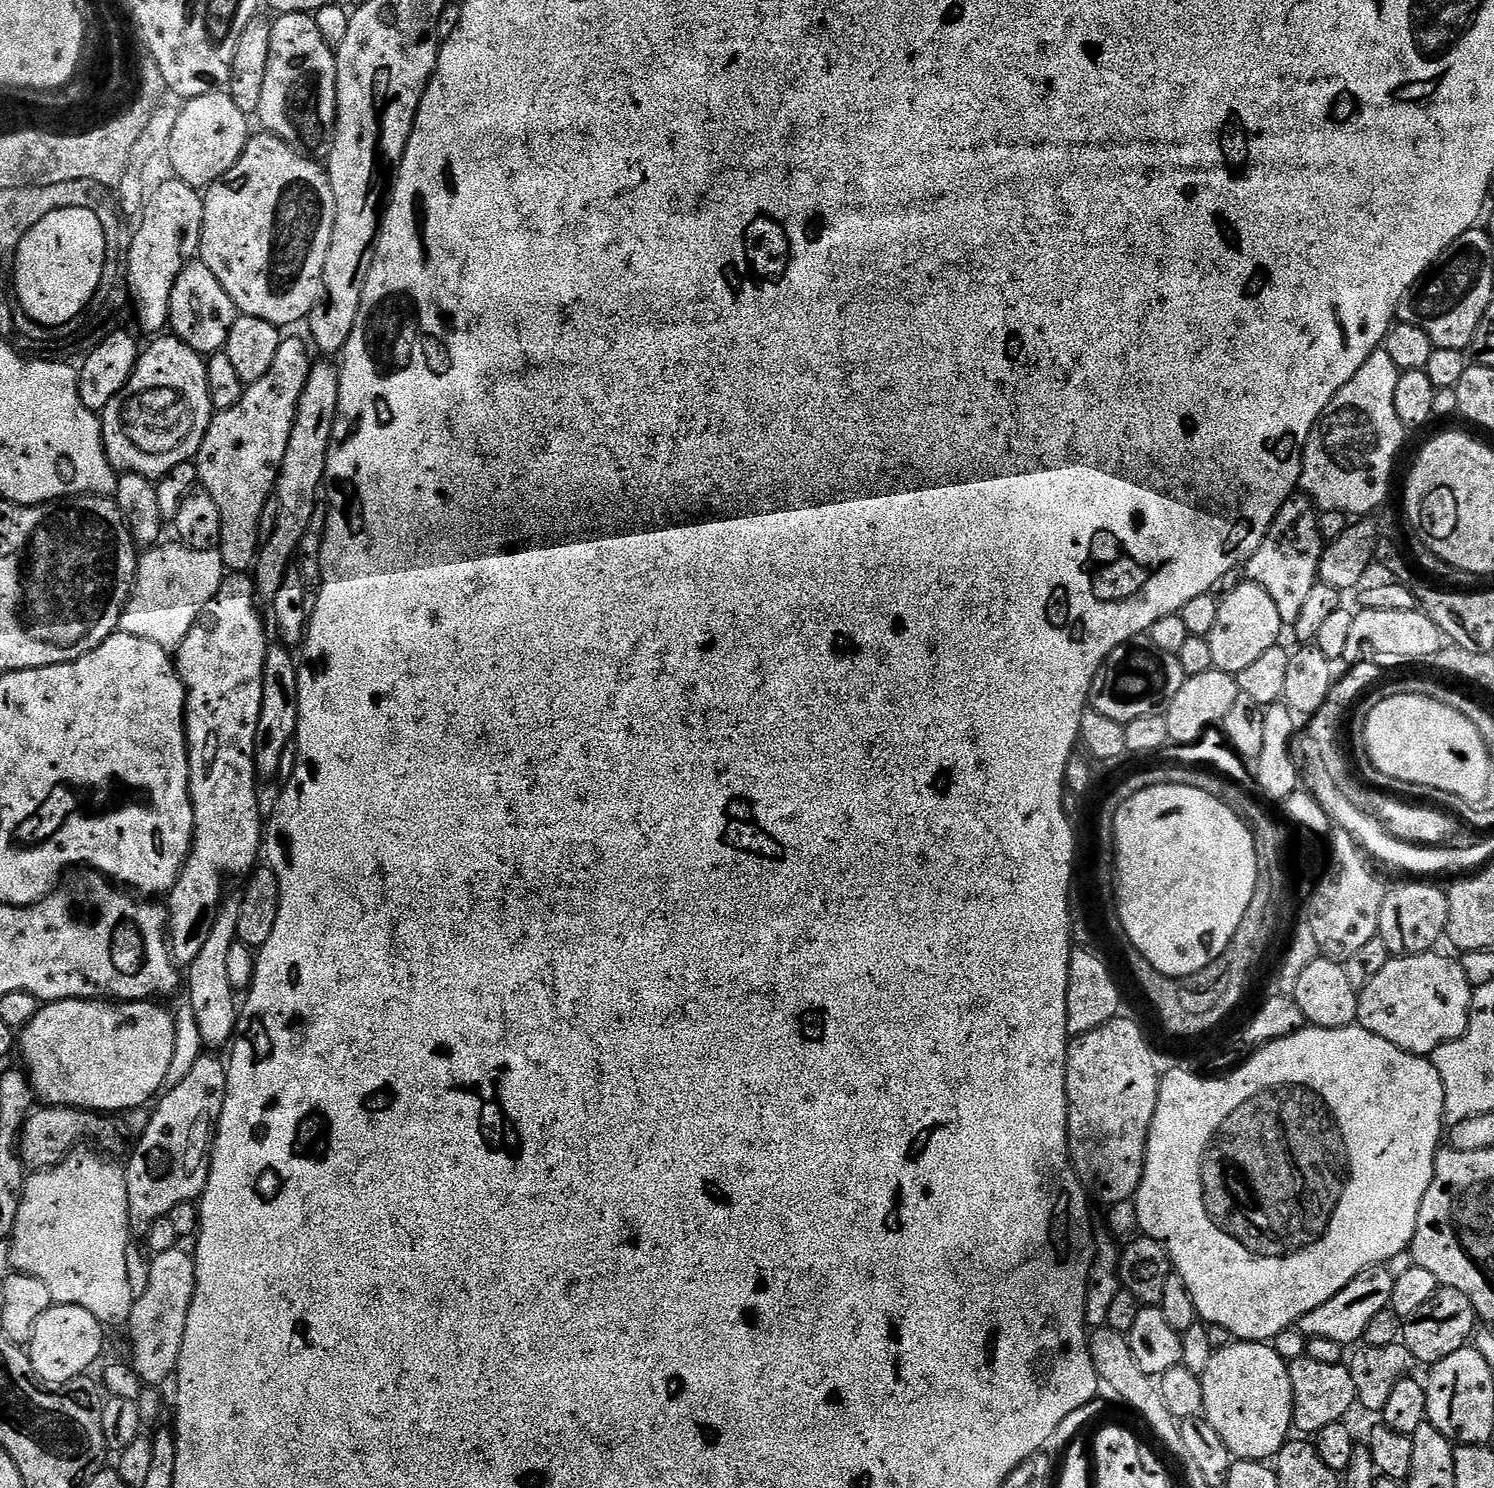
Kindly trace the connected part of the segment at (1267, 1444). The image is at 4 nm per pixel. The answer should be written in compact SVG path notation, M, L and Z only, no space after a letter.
M1233 1342L1224 1349L1213 1351L1210 1366L1200 1375L1203 1417L1218 1430L1222 1442L1231 1450L1236 1460L1271 1461L1283 1444L1287 1444L1293 1431L1292 1383L1288 1373L1289 1361L1282 1359L1268 1342Z

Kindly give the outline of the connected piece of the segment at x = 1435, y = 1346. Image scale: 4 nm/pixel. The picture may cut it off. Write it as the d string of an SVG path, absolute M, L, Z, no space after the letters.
M1440 1286L1437 1287L1434 1298L1430 1298L1430 1302L1425 1302L1418 1310L1414 1310L1412 1316L1407 1317L1402 1343L1413 1361L1420 1363L1421 1360L1425 1366L1431 1366L1454 1354L1454 1350L1469 1347L1477 1331L1476 1324L1478 1325L1478 1317L1470 1298L1466 1298L1462 1290Z

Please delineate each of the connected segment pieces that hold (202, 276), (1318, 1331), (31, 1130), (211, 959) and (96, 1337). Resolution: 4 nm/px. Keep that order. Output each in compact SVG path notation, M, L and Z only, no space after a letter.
M202 262L185 263L170 300L168 322L175 336L195 352L215 354L221 351L224 343L228 341L237 315L236 303L230 298L230 294L226 294L222 282L214 278L210 266Z
M1374 1264L1371 1268L1362 1270L1362 1274L1358 1274L1346 1286L1342 1286L1342 1290L1338 1290L1338 1294L1334 1294L1330 1302L1322 1302L1322 1306L1310 1310L1310 1314L1302 1314L1298 1325L1301 1335L1308 1340L1330 1338L1330 1342L1338 1342L1345 1346L1351 1346L1355 1340L1363 1341L1366 1326L1370 1326L1370 1321L1391 1305L1395 1281L1384 1264Z
M37 1107L29 1115L28 1121L20 1132L20 1156L24 1159L25 1169L47 1170L55 1168L71 1152L77 1151L83 1145L80 1143L87 1136L97 1136L112 1152L120 1152L124 1147L127 1149L129 1147L128 1132L116 1120L119 1119L108 1114L97 1115L95 1112L86 1112L82 1108Z
M217 919L212 925L210 938L198 953L198 958L194 958L194 962L186 968L186 992L188 988L186 1004L194 1010L198 1018L198 1026L202 1030L202 1042L212 1050L220 1050L216 1048L224 1047L227 1049L238 1032L238 1000L236 1004L238 992L230 984L229 966L226 963L230 946L236 941L235 919Z
M53 1304L38 1318L34 1326L32 1340L26 1346L26 1351L34 1370L48 1384L58 1382L65 1384L71 1380L79 1380L84 1372L104 1352L105 1325L100 1323L90 1310L82 1310L82 1306L69 1304Z

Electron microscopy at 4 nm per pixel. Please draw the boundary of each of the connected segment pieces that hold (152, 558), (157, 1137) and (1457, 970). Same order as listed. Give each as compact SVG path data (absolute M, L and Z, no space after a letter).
M179 542L161 543L140 556L140 569L136 571L136 587L127 606L124 607L120 628L138 638L158 642L158 646L163 648L175 650L190 634L190 630L196 624L196 619L202 614L202 610L206 610L206 606L212 601L214 594L218 594L225 578L224 559L218 550L194 550L185 548Z
M201 1054L190 1074L175 1081L159 1097L156 1113L149 1118L136 1149L135 1144L131 1149L132 1157L126 1163L124 1177L128 1191L128 1227L133 1237L147 1237L150 1226L165 1219L174 1206L199 1201L206 1190L212 1165L212 1143L216 1140L216 1127L222 1118L228 1085L225 1061L216 1056L219 1055Z
M1433 950L1420 956L1397 956L1388 960L1382 971L1374 974L1366 987L1359 989L1356 1015L1359 1027L1425 1058L1431 1057L1438 1046L1466 1034L1474 989L1459 959L1451 960L1438 953Z

